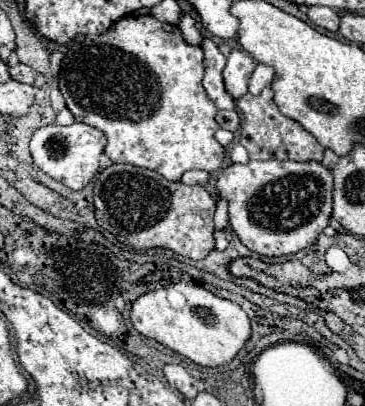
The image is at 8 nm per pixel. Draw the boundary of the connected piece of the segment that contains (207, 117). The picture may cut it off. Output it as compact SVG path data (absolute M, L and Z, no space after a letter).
M128 16L118 20L116 26L104 34L86 36L70 44L60 66L58 86L74 118L104 132L108 138L104 152L112 162L128 162L132 166L156 170L166 180L176 182L186 170L220 170L226 154L224 146L214 140L214 132L218 130L214 120L216 106L208 100L202 86L202 58L202 48L186 44L178 26L160 22L152 16Z

